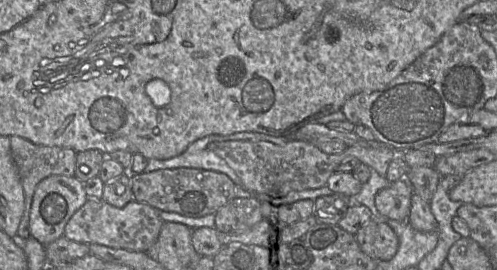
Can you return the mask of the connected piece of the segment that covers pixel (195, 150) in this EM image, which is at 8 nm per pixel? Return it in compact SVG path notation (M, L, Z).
M238 132L230 135L208 135L191 143L178 156L170 159L149 159L144 172L159 169L197 168L213 170L227 175L237 186L243 188L242 180L235 171L214 151L214 144L225 141L250 140L267 141L277 145L285 144L291 136L273 136L260 132Z

